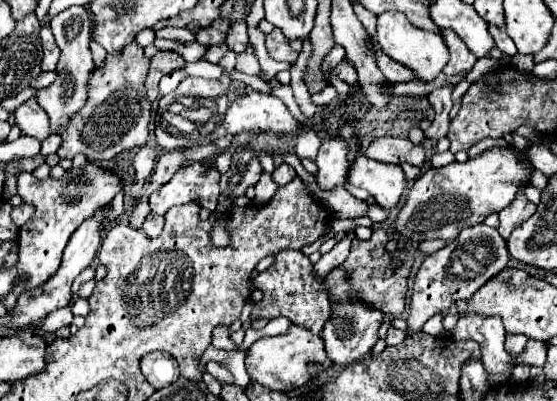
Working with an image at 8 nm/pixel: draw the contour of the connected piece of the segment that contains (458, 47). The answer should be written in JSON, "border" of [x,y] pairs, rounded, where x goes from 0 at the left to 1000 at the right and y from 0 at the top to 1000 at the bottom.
{"border":[[[792,72],[792,82],[795,82],[795,97],[799,97],[806,132],[810,132],[810,147],[795,167],[795,182],[817,187],[824,177],[842,177],[856,157],[856,142],[838,122],[838,112],[820,92],[820,82],[813,82],[810,72]]]}

